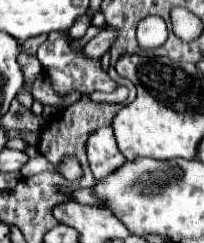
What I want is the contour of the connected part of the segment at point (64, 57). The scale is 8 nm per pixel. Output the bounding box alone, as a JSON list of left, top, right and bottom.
[38,34,118,94]

